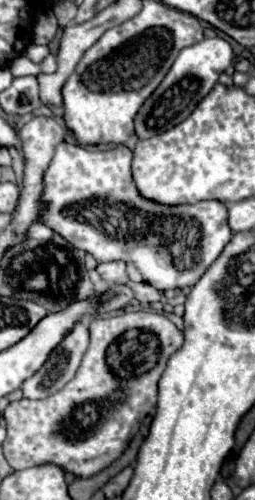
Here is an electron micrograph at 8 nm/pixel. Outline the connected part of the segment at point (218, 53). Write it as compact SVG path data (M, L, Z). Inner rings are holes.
M218 36L204 38L202 42L184 48L178 54L176 62L172 64L172 68L168 70L162 84L152 92L152 96L144 102L144 106L136 114L134 128L138 138L144 140L144 138L158 136L170 130L172 126L180 124L184 118L188 118L188 114L192 114L200 98L204 98L212 90L212 86L218 82L220 70L224 72L228 66L232 66L232 60L234 60L232 46L224 38L218 38Z

